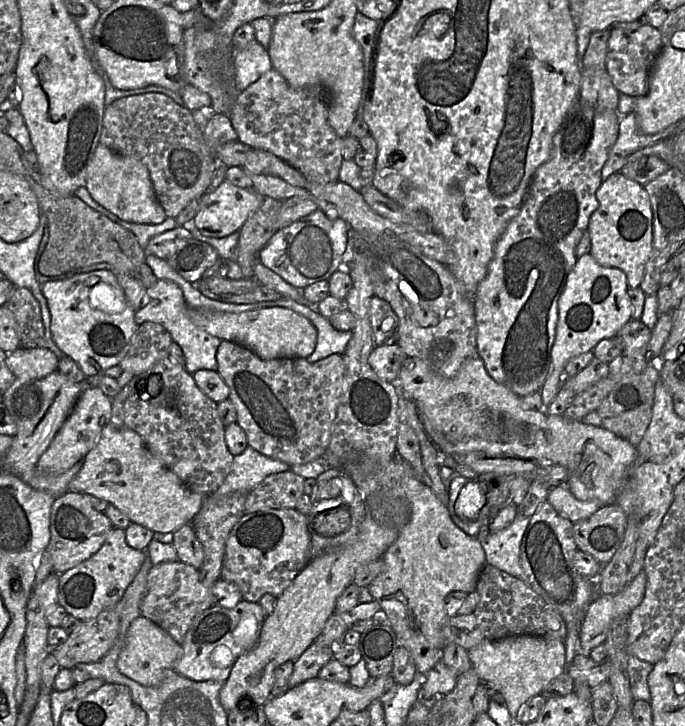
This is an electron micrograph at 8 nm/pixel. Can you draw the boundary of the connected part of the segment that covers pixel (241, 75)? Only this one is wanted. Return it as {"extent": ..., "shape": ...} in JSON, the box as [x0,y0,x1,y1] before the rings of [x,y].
{"extent":[233,40,273,92],"shape":[[[256,40],[247,48],[233,50],[233,77],[238,92],[273,68],[267,49]]]}

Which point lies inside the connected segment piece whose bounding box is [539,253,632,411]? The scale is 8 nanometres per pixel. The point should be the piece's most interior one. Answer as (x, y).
(595, 305)

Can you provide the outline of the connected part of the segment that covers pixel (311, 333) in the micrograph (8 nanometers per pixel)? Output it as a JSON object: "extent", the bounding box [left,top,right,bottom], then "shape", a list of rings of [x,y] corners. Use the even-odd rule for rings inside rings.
{"extent":[189,307,317,360],"shape":[[[189,307],[189,318],[199,328],[221,340],[242,345],[264,360],[308,358],[315,350],[317,330],[304,316],[285,308],[263,308],[241,313],[199,310]]]}

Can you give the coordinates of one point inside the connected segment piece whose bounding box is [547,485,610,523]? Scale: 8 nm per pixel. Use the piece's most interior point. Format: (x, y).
(560, 497)

